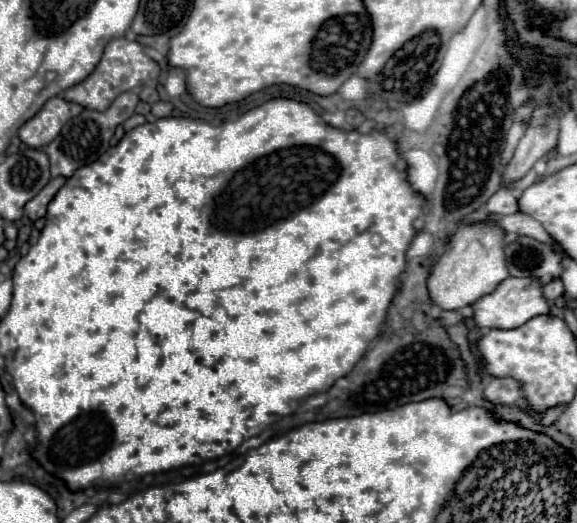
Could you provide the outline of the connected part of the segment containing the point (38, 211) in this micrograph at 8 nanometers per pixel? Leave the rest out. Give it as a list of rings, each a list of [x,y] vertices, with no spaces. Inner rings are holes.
[[[58,176],[58,178],[52,178],[50,184],[46,184],[46,188],[42,188],[42,192],[38,192],[38,196],[34,196],[34,200],[26,202],[26,208],[24,208],[24,214],[30,218],[30,220],[38,220],[46,214],[46,206],[48,202],[52,200],[52,196],[62,188],[62,184],[66,182],[66,178]]]

